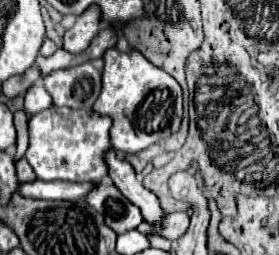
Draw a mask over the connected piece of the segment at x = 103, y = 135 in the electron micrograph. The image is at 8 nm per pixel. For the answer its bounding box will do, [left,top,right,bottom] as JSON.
[26,108,110,182]

